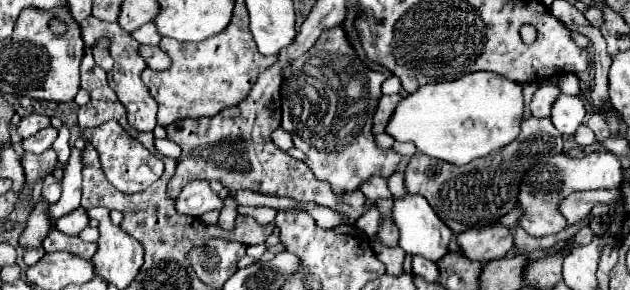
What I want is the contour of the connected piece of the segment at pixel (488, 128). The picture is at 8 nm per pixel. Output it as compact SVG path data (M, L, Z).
M477 71L457 81L425 85L413 95L407 95L397 105L397 111L387 125L387 133L395 141L413 141L417 151L427 157L441 159L451 165L465 165L513 143L513 139L521 133L521 121L521 85L515 85L501 75L493 75L493 71Z

